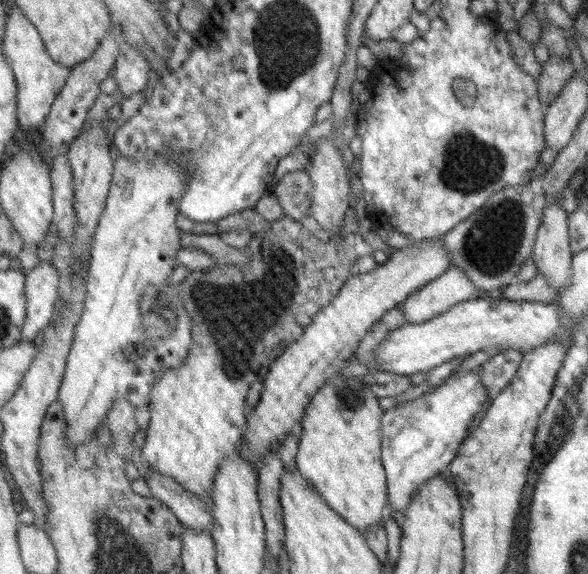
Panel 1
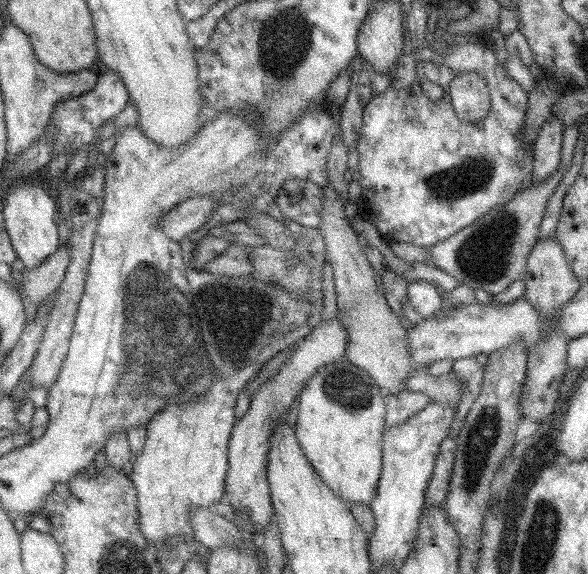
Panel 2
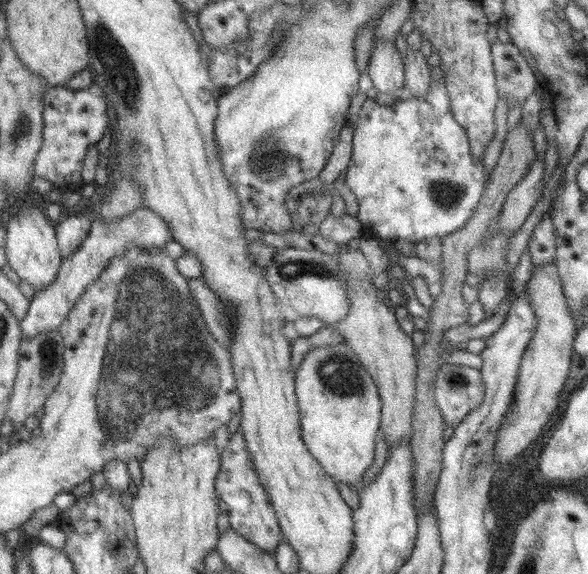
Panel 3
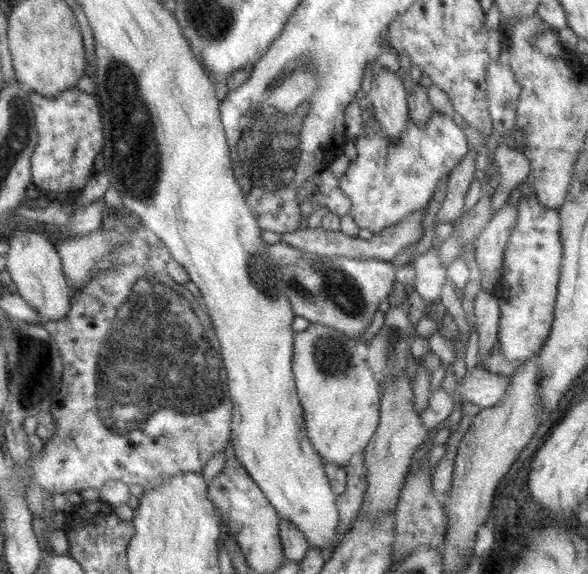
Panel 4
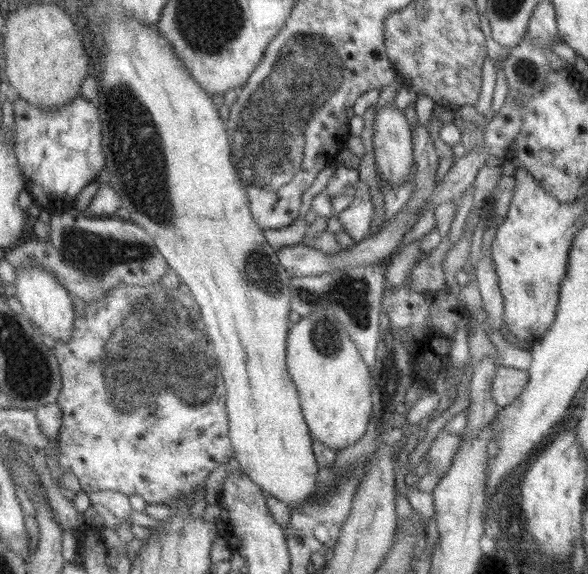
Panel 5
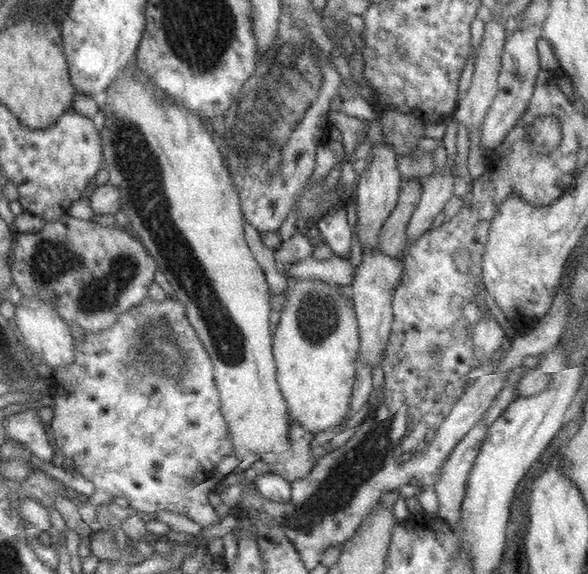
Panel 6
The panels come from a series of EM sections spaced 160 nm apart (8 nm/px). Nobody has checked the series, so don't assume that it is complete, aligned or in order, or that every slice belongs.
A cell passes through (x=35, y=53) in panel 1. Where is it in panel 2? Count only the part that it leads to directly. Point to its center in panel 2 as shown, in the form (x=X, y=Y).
(x=30, y=91)

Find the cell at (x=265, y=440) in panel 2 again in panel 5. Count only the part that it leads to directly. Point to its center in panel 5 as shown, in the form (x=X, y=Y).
(x=245, y=523)

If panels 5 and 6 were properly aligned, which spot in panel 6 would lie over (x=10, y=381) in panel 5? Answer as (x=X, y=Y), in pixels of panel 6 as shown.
(x=1, y=384)

